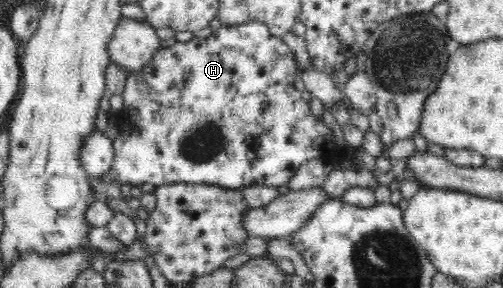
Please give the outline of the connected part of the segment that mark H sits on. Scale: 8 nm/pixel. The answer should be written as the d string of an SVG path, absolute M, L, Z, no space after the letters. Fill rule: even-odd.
M255 20L240 25L223 25L206 39L194 36L188 43L176 42L169 48L158 48L158 51L152 57L152 61L144 69L130 71L130 75L128 75L125 88L121 93L123 97L121 109L126 113L126 119L130 119L132 125L122 125L120 127L120 135L112 141L115 152L111 168L98 177L90 177L91 188L96 192L96 195L100 196L104 185L112 183L112 181L122 184L130 183L132 186L151 183L156 187L176 182L212 184L235 190L240 190L252 184L276 188L281 185L288 185L290 178L302 163L316 158L322 158L325 162L328 162L328 157L336 149L332 129L322 122L322 117L316 117L312 114L310 102L305 101L300 94L301 92L296 90L294 80L298 75L301 75L301 73L296 70L294 53L284 44L282 38L272 35L268 26Z

